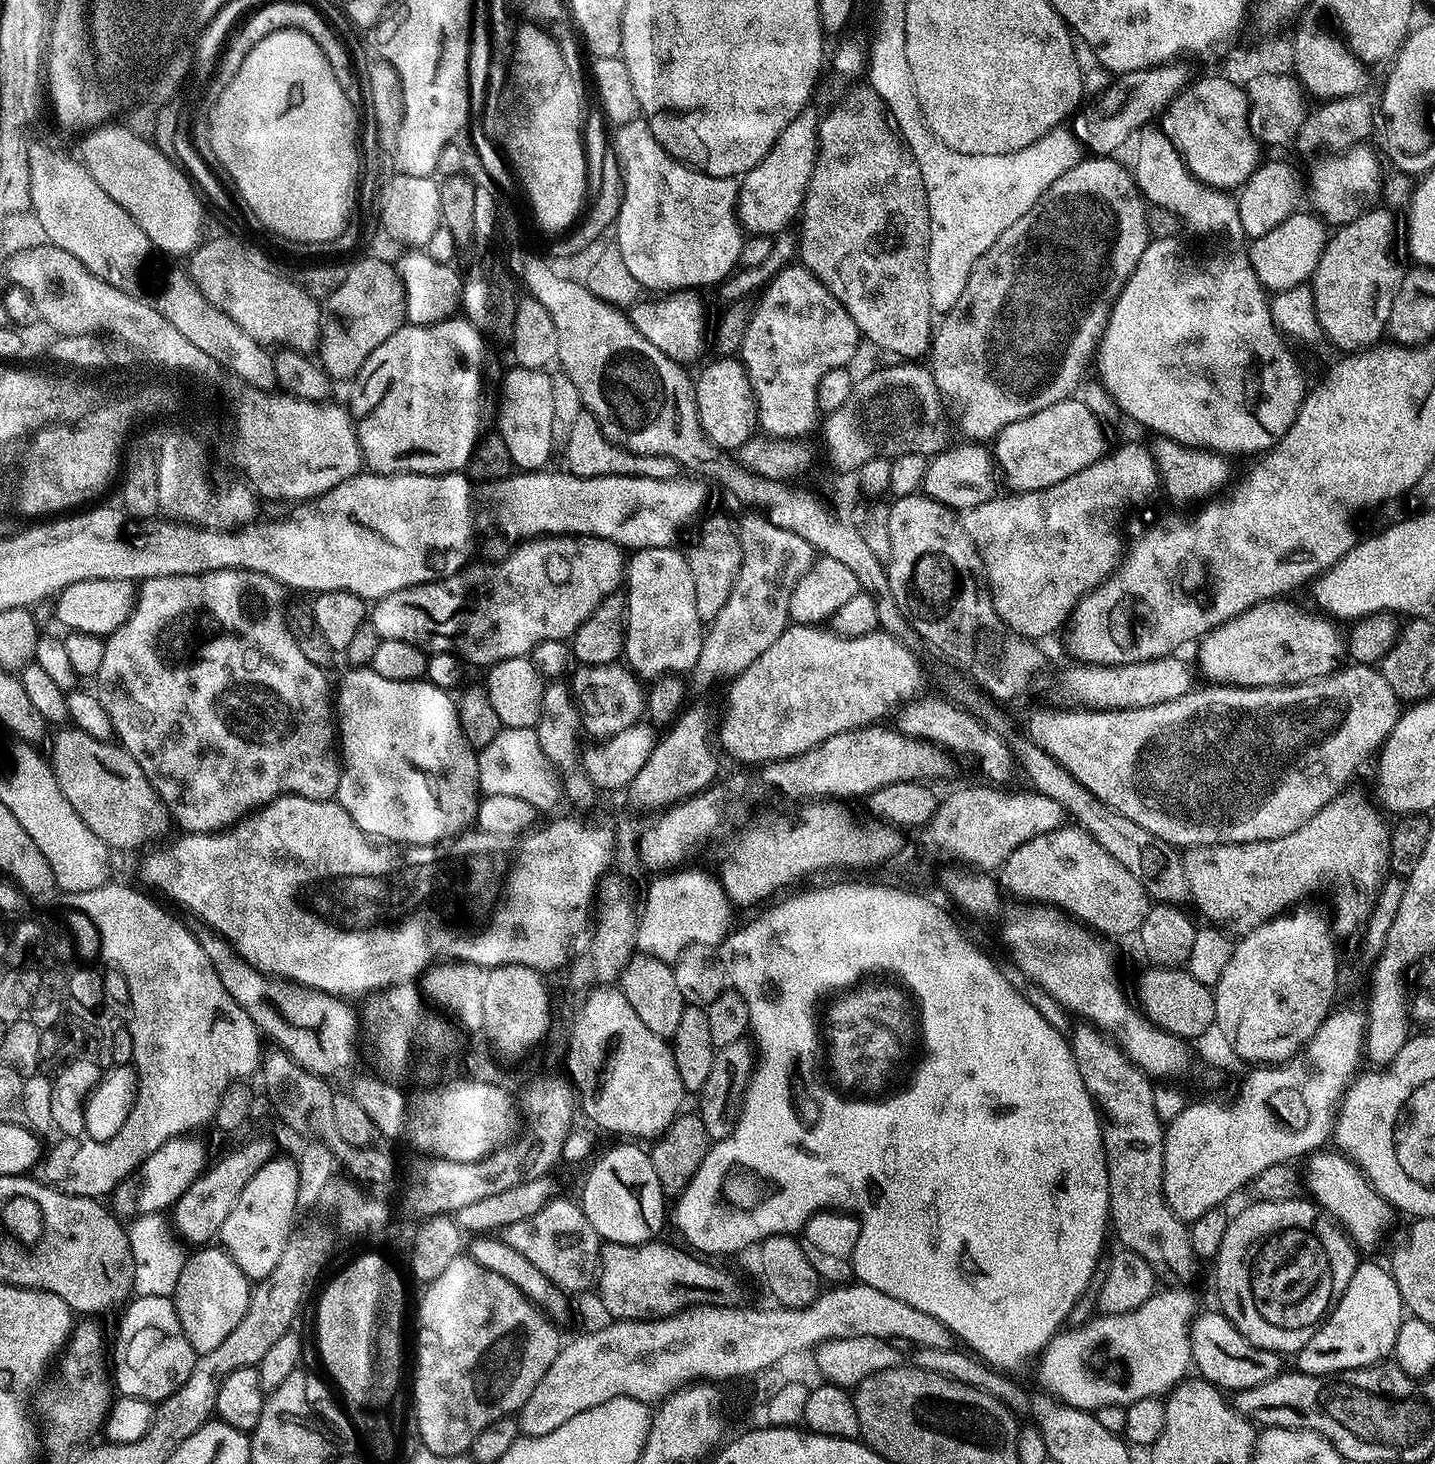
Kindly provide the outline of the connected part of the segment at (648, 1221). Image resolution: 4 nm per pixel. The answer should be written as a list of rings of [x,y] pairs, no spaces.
[[[620,1142],[617,1148],[610,1149],[605,1156],[597,1155],[591,1165],[593,1168],[584,1180],[584,1193],[578,1196],[590,1226],[594,1226],[601,1241],[610,1244],[647,1244],[649,1240],[657,1239],[664,1228],[666,1197],[658,1182],[658,1173],[654,1171],[651,1155],[645,1149],[643,1152],[636,1144],[639,1143]]]

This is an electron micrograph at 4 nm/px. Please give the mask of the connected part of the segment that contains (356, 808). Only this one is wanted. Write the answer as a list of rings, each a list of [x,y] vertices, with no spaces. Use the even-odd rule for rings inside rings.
[[[370,666],[352,668],[345,674],[340,693],[337,691],[334,696],[338,751],[342,757],[335,799],[369,837],[381,836],[381,841],[405,846],[436,846],[461,835],[475,821],[482,796],[478,752],[462,734],[457,701],[448,696],[451,695],[445,689],[428,683],[427,679],[394,682],[374,674]]]

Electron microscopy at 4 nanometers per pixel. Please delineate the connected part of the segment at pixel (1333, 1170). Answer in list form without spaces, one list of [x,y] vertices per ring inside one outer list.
[[[1317,1150],[1307,1157],[1308,1169],[1302,1172],[1307,1195],[1344,1229],[1357,1249],[1372,1248],[1383,1238],[1394,1215],[1393,1209],[1376,1193],[1355,1162],[1339,1151],[1328,1151]]]

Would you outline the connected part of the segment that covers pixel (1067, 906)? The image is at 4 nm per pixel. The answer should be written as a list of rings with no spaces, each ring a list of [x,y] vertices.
[[[1061,826],[1023,842],[1002,865],[1002,871],[999,873],[1001,876],[998,876],[999,883],[1003,887],[1005,884],[1014,895],[1025,896],[1028,899],[1025,901],[1039,902],[1041,905],[1059,908],[1060,911],[1071,914],[1081,924],[1105,937],[1139,933],[1150,907],[1148,893],[1140,885],[1138,878],[1112,858],[1089,832],[1079,826],[1071,827]]]

